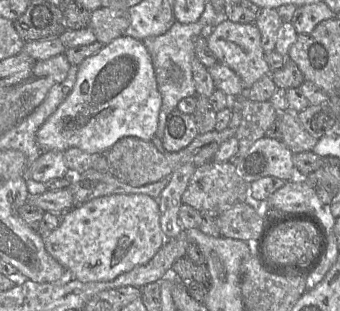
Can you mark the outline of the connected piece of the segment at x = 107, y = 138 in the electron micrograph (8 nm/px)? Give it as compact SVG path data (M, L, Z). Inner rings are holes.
M121 36L83 60L72 91L40 127L36 141L41 153L76 147L87 153L105 154L123 137L151 140L161 104L152 59L144 42Z

